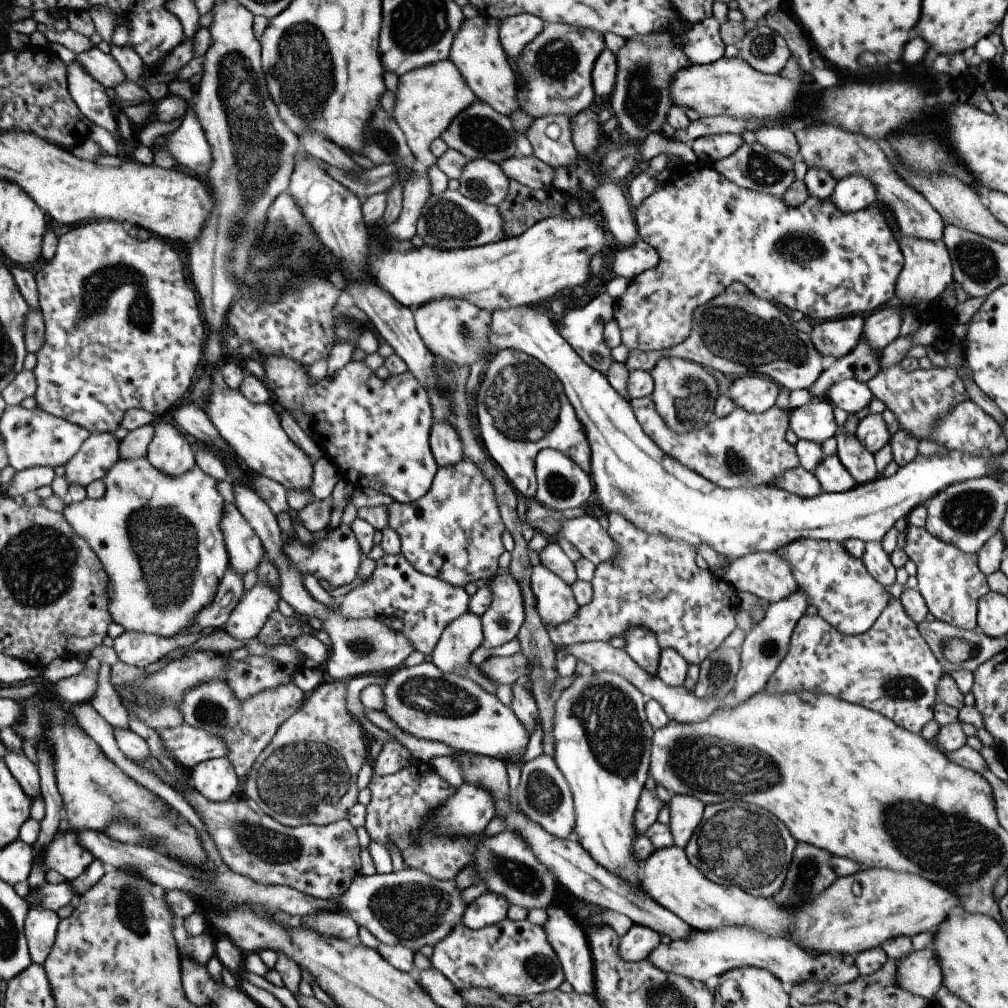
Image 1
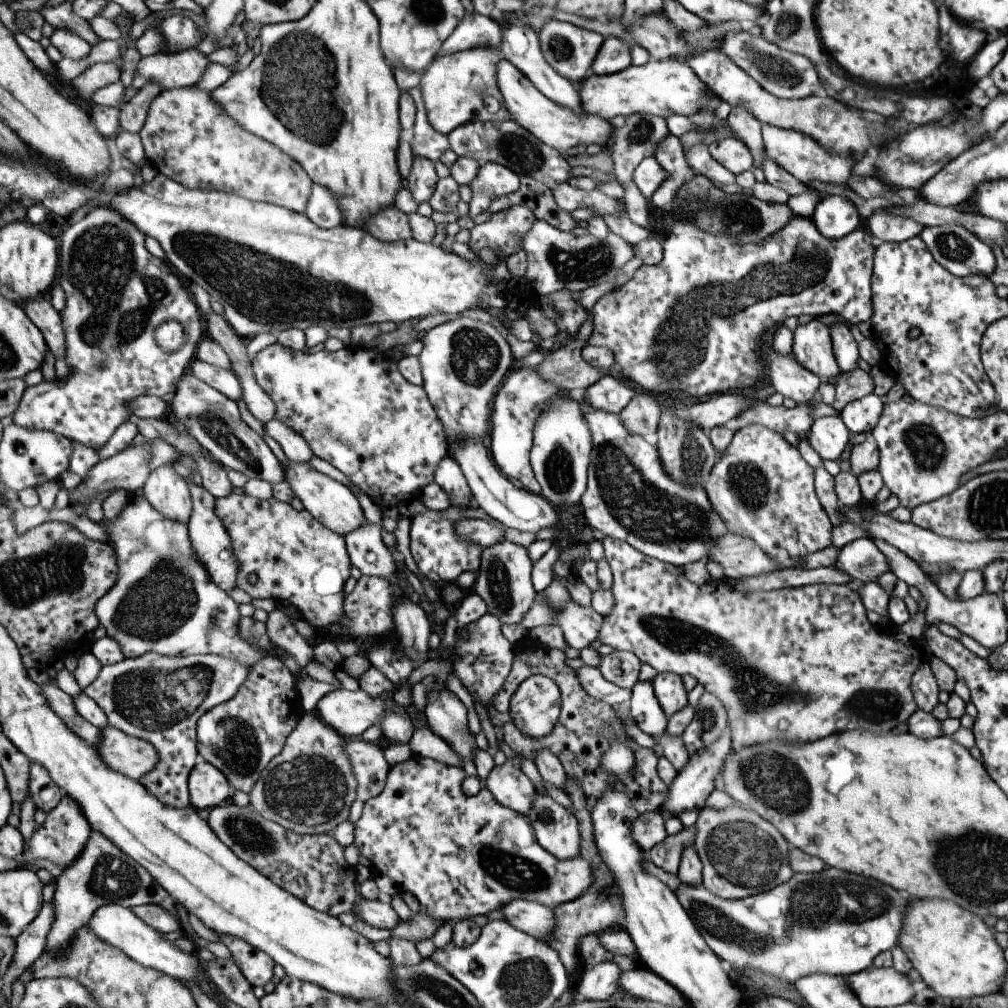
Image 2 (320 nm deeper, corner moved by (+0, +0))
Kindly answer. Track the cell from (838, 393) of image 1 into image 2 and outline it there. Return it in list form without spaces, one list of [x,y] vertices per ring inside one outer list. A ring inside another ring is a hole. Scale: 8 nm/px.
[[[871,392],[847,403],[840,410],[838,417],[849,432],[863,432],[869,435],[870,430],[877,424],[883,405],[883,398]]]

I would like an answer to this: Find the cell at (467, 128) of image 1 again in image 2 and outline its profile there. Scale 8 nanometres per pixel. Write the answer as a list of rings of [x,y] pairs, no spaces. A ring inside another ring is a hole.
[[[471,121],[457,127],[448,135],[451,149],[459,157],[467,157],[477,162],[497,163],[512,170],[518,177],[529,176],[541,184],[551,180],[553,188],[558,184],[567,183],[569,170],[567,161],[561,158],[559,151],[543,144],[530,132],[520,127],[515,121],[502,123],[491,121]]]

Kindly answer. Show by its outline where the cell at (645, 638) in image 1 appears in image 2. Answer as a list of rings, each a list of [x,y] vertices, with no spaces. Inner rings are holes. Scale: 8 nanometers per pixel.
[[[636,682],[629,700],[630,716],[637,728],[654,740],[666,729],[667,717],[655,698],[651,682]]]

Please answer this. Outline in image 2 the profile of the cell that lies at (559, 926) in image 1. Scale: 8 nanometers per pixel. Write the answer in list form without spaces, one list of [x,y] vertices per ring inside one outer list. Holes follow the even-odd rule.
[[[527,899],[510,900],[499,910],[503,920],[536,939],[548,939],[554,929],[552,909]]]

